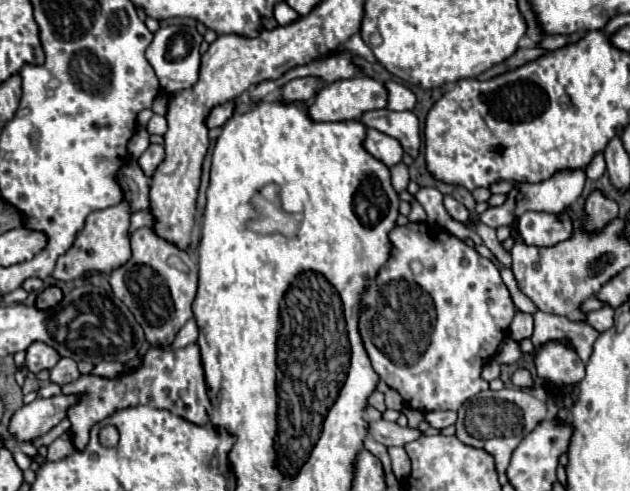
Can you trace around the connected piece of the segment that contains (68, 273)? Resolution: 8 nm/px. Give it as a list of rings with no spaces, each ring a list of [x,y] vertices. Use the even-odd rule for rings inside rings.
[[[126,200],[118,202],[116,206],[92,212],[86,220],[84,230],[76,238],[74,246],[64,256],[60,256],[60,260],[56,262],[52,278],[62,280],[62,282],[72,282],[72,280],[80,278],[86,270],[94,270],[94,272],[100,272],[100,274],[110,274],[120,264],[128,262],[130,260],[128,226],[130,226],[130,204]]]

